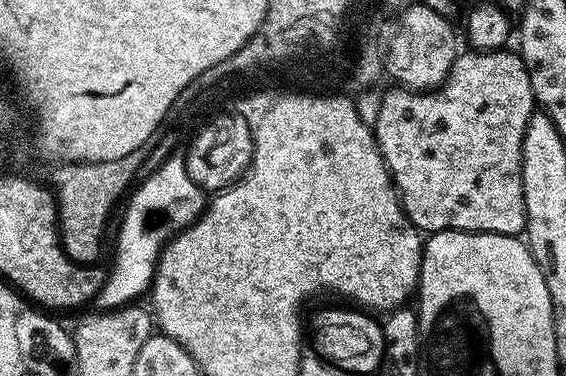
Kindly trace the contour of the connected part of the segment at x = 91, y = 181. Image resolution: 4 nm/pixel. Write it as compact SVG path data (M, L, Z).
M138 149L128 156L118 160L84 163L61 163L62 171L55 167L51 171L50 182L58 208L59 237L62 248L74 262L81 265L93 265L102 250L101 242L108 216L133 180L136 172L141 168L146 150Z

